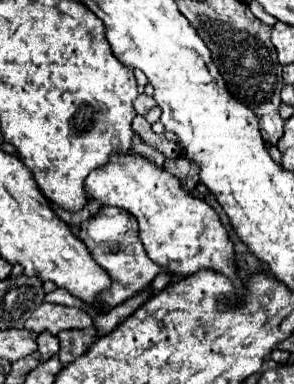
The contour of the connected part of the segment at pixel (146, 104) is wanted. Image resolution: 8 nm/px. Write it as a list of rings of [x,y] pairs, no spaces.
[[[139,94],[137,96],[137,100],[133,102],[133,106],[135,106],[135,110],[137,110],[137,114],[147,114],[153,106],[155,106],[155,100],[153,100],[153,96],[147,96],[147,94]]]

